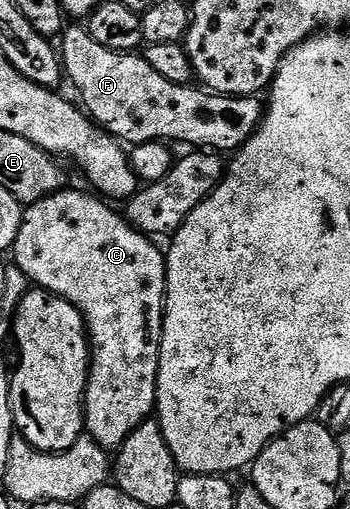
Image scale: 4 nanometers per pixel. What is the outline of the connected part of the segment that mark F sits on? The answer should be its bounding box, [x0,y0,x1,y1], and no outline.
[60,25,264,152]

